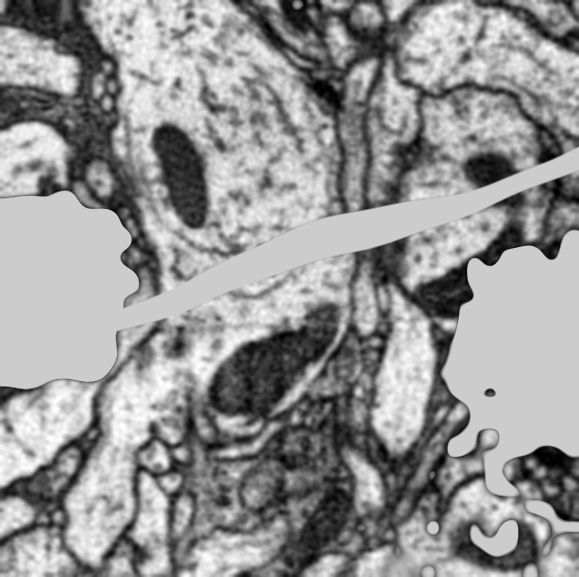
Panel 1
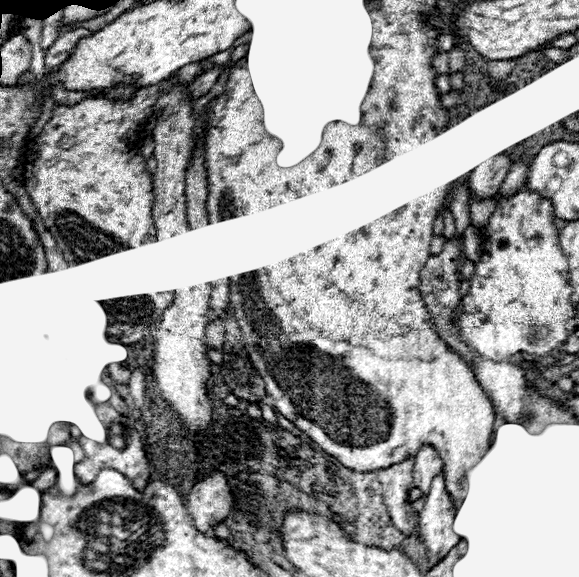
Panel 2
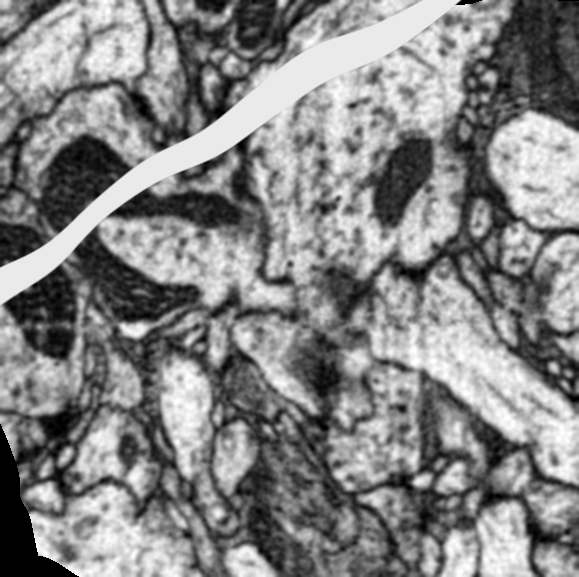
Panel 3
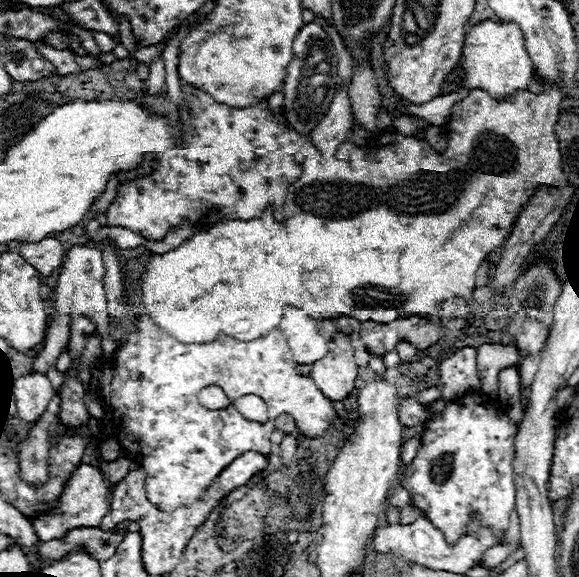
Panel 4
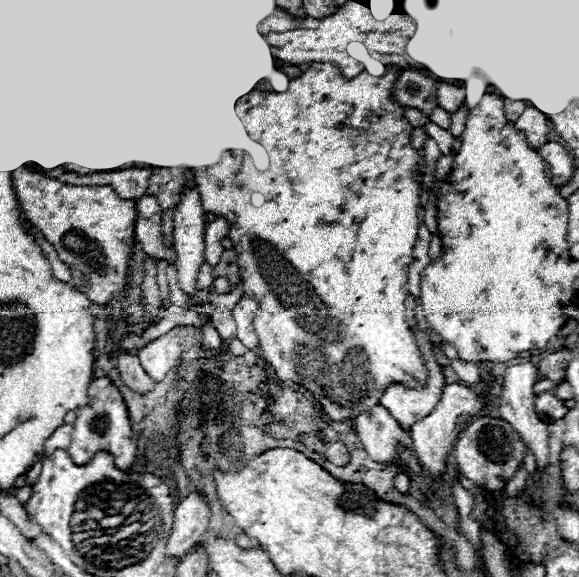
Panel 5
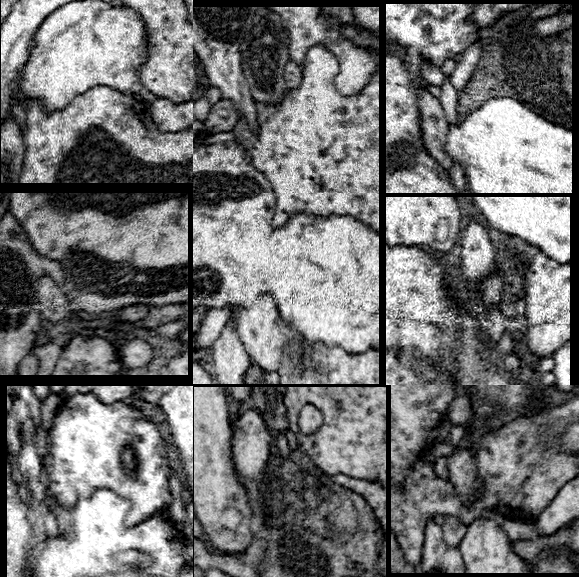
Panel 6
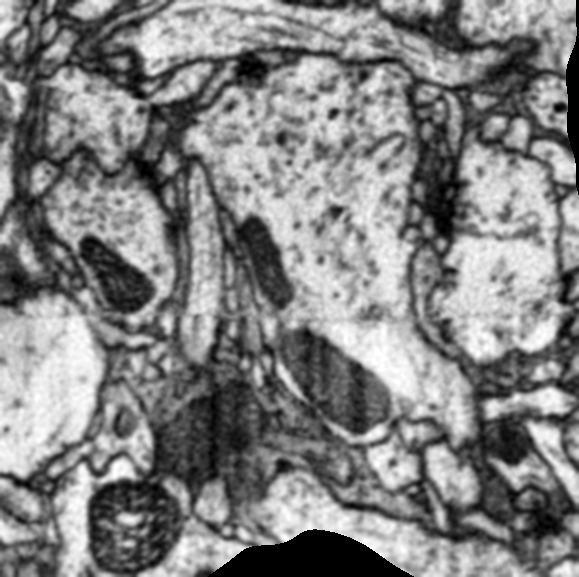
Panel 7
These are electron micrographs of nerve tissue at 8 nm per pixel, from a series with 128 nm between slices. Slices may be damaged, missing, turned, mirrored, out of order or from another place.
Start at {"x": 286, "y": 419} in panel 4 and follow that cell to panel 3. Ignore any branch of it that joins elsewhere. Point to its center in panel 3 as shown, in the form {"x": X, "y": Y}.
{"x": 242, "y": 383}

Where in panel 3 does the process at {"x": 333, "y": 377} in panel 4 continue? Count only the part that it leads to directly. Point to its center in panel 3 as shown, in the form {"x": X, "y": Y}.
{"x": 218, "y": 330}

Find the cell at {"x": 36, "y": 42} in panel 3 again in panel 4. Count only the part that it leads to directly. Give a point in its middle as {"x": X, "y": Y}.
{"x": 494, "y": 60}

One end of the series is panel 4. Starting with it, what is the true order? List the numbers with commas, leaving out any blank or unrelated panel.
4, 6, 3, 1, 2, 7, 5

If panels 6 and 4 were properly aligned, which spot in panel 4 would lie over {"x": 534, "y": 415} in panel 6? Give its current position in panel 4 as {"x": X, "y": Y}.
{"x": 37, "y": 411}

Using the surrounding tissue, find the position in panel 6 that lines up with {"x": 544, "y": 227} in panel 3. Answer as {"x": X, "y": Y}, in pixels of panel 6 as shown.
{"x": 541, "y": 227}

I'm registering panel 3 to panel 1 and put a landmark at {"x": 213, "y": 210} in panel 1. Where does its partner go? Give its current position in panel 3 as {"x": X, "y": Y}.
{"x": 365, "y": 226}

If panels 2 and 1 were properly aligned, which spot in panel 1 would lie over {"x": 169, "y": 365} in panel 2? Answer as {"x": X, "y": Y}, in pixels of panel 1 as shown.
{"x": 418, "y": 351}

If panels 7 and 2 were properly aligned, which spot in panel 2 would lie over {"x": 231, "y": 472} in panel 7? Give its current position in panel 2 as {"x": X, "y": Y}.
{"x": 222, "y": 482}

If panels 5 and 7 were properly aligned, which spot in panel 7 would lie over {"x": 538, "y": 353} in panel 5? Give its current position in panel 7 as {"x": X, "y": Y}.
{"x": 542, "y": 356}

